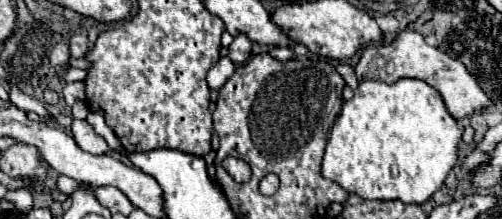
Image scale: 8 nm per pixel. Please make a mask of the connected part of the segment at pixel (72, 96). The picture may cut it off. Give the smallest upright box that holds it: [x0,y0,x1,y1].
[64,81,86,105]

